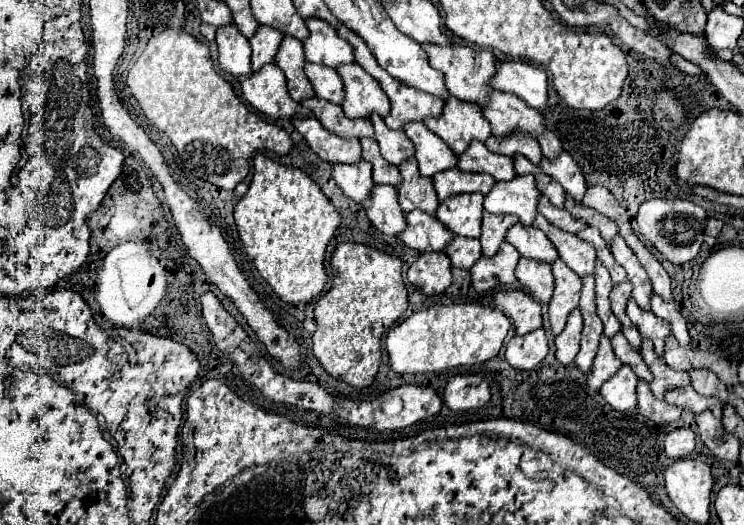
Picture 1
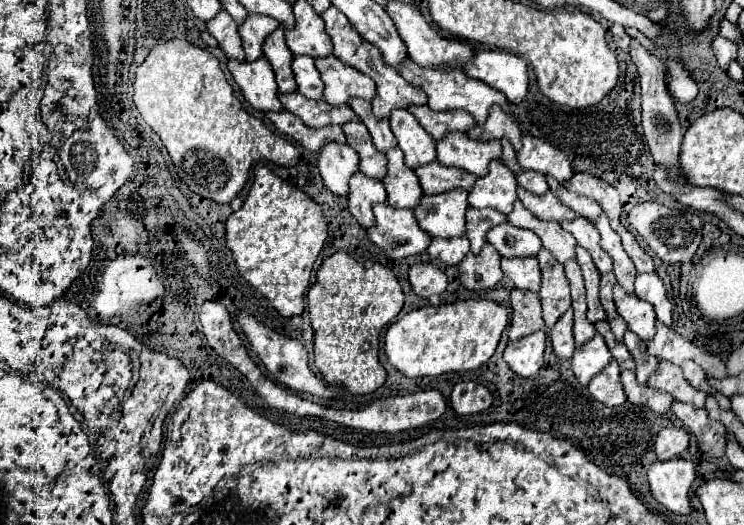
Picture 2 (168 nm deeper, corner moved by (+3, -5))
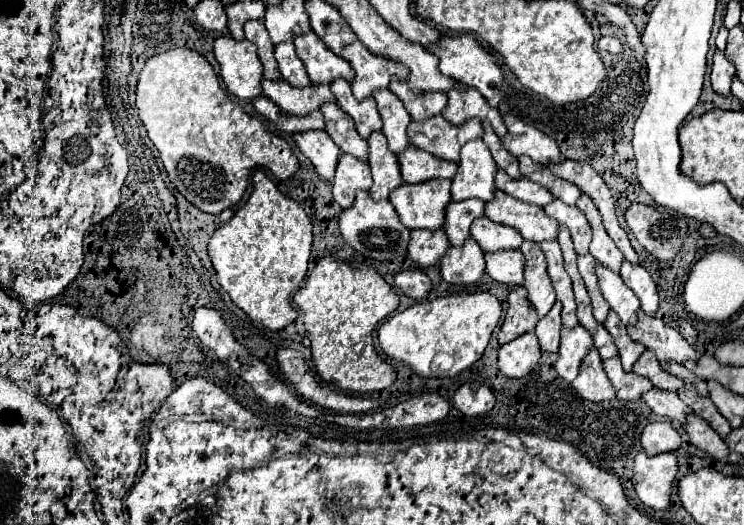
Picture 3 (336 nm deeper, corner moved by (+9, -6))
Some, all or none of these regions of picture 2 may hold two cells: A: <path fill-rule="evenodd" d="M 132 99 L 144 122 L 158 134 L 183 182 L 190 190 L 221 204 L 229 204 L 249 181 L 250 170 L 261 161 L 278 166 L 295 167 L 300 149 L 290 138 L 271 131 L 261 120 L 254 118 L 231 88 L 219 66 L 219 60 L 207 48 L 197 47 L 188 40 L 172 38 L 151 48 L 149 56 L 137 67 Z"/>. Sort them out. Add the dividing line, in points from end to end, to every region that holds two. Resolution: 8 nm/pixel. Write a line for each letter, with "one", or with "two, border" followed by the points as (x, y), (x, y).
A: one

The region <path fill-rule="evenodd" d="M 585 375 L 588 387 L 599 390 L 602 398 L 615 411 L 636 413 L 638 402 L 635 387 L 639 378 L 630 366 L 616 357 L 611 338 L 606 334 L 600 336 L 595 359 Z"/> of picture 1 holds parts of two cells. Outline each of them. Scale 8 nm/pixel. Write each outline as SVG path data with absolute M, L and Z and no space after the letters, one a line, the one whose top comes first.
M603 334L600 336L599 347L595 352L595 359L591 364L590 371L585 374L588 387L600 390L602 384L610 379L610 376L615 375L622 365L622 361L612 350L611 338Z
M623 364L615 375L610 376L610 379L602 384L600 395L615 411L636 413L638 402L635 387L638 379L632 368Z

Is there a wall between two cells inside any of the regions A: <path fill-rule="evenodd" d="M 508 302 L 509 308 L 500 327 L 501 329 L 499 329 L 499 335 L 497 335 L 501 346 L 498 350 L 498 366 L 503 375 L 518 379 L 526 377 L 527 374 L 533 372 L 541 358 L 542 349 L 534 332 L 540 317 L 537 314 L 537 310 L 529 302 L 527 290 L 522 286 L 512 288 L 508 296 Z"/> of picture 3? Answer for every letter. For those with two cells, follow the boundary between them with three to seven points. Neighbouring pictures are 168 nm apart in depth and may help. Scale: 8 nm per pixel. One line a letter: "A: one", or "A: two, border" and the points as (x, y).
A: two, border (533, 331), (528, 330), (500, 345)

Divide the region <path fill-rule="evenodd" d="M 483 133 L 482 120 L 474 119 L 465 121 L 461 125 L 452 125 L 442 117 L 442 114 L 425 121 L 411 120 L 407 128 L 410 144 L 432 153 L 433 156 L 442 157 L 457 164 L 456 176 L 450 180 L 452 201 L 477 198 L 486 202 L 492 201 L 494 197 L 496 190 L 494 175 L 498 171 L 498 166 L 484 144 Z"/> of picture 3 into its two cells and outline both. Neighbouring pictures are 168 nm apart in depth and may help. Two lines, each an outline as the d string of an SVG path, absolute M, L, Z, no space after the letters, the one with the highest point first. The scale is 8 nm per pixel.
M442 114L425 121L411 120L407 128L410 144L456 164L459 164L461 147L469 141L482 138L483 133L482 120L452 125Z
M483 138L465 143L460 150L456 176L450 180L451 200L477 198L483 202L492 201L496 190L494 175L497 171L497 163Z

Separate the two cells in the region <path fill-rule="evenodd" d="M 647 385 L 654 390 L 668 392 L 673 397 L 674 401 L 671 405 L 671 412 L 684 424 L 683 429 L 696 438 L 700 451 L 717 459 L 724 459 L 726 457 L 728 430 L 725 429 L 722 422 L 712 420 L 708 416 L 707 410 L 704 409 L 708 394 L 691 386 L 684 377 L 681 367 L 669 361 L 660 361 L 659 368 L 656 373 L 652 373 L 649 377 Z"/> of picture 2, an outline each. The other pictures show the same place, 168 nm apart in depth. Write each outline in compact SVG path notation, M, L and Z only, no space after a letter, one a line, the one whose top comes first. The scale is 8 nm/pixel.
M660 361L659 368L649 377L647 385L654 390L668 392L674 401L691 404L695 408L704 408L708 396L704 391L691 386L682 368L669 361Z
M673 401L671 412L684 424L683 429L696 438L700 451L717 459L724 459L726 457L728 430L725 429L722 422L712 420L712 418L708 416L707 410L704 408L695 408L693 405L685 404L684 402Z

